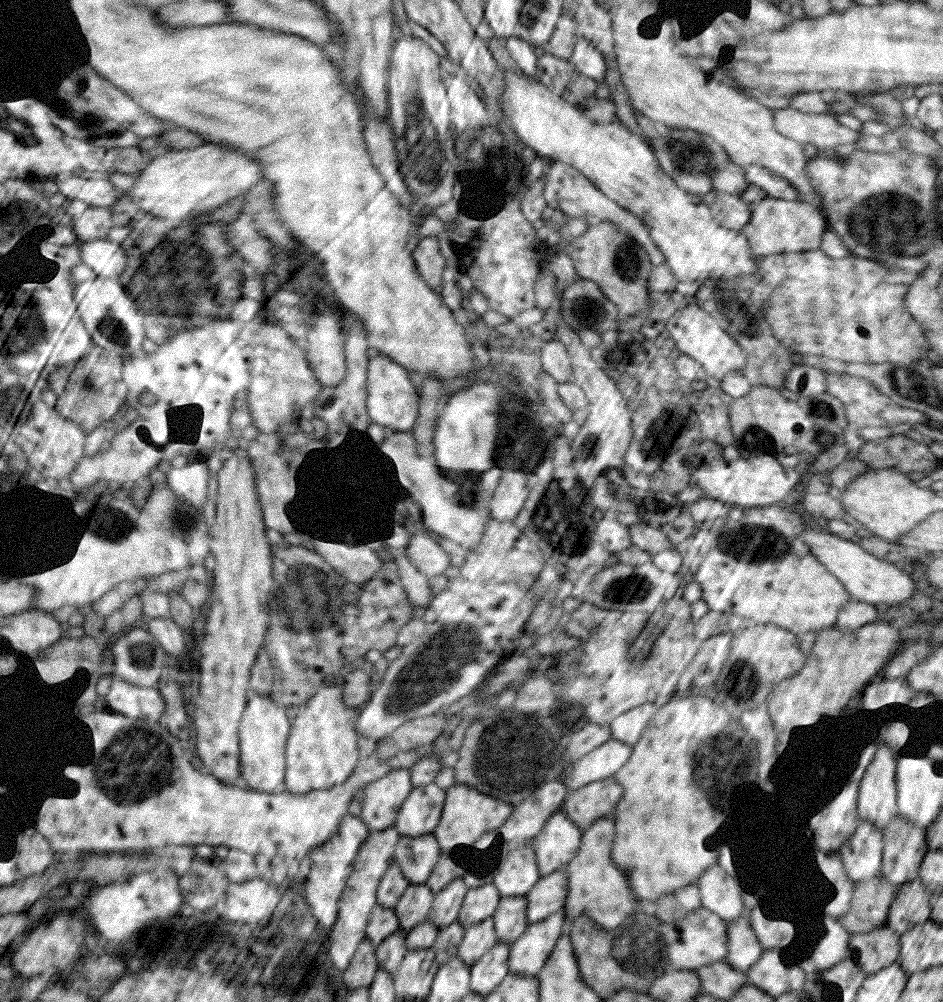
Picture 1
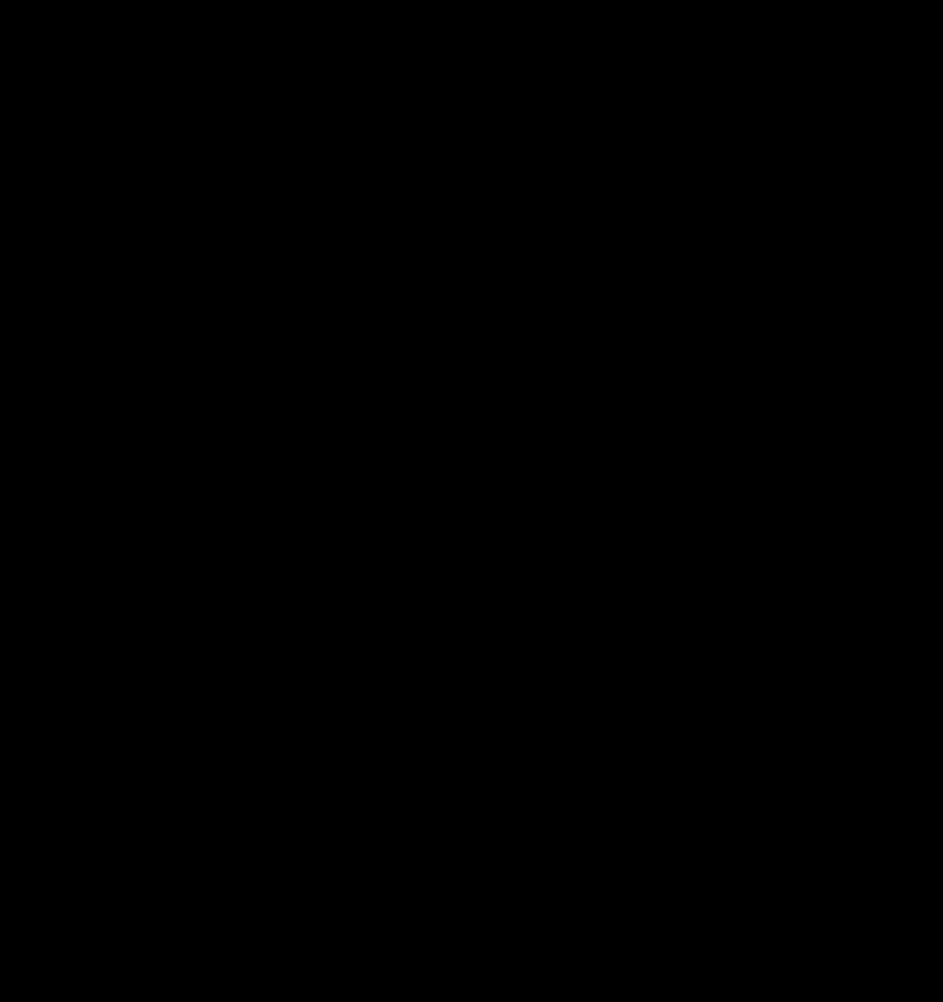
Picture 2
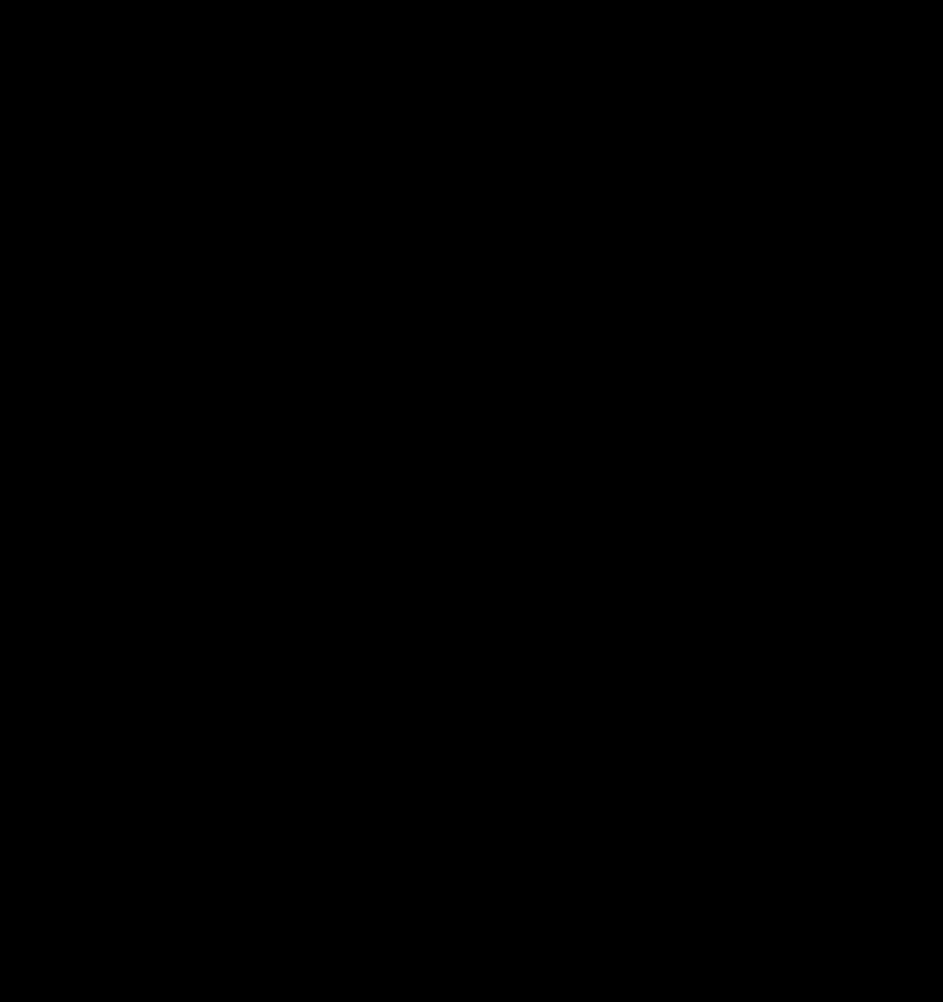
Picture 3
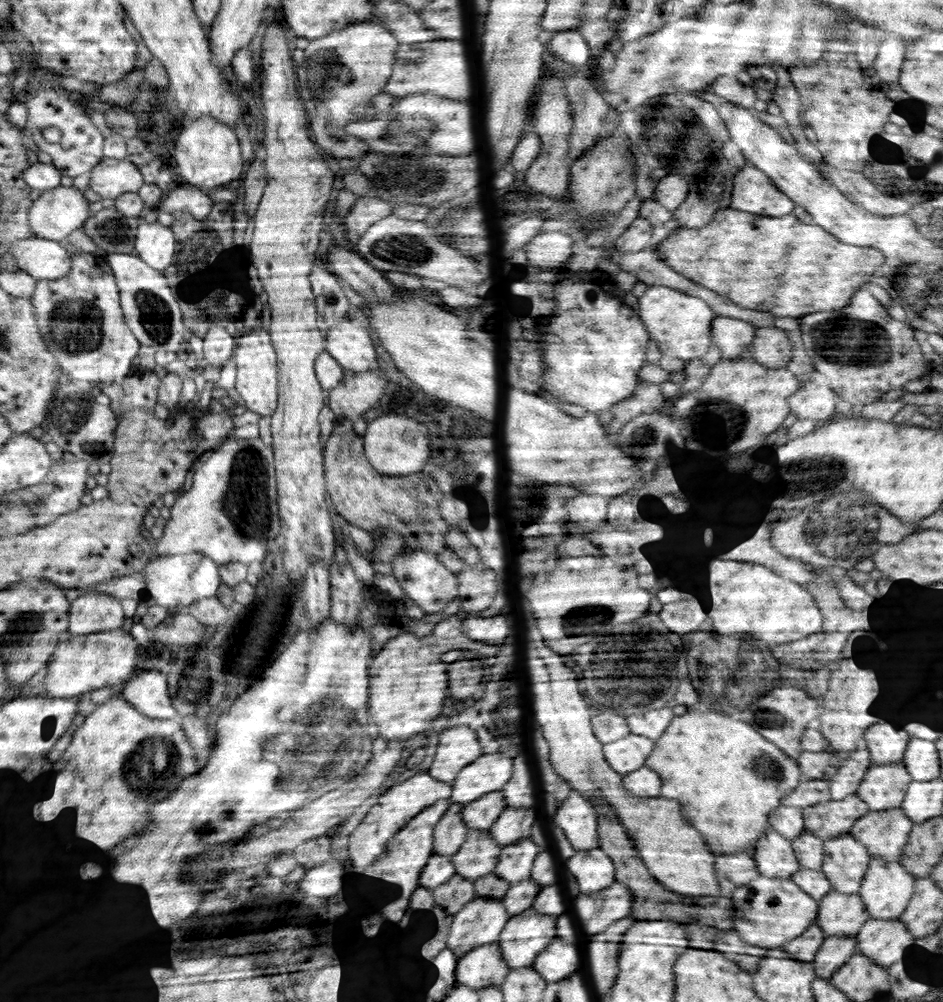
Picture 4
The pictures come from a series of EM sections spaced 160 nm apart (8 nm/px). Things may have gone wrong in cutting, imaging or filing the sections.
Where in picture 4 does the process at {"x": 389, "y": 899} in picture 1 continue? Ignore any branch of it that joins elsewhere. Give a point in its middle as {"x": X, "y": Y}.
{"x": 449, "y": 832}

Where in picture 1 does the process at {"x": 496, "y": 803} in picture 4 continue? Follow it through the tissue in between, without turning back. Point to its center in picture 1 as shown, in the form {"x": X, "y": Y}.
{"x": 418, "y": 856}

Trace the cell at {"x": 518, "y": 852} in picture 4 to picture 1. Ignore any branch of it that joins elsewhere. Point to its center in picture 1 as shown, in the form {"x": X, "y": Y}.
{"x": 445, "y": 908}

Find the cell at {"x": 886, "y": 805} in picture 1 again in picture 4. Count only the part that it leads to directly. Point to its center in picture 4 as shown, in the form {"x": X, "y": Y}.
{"x": 921, "y": 763}

